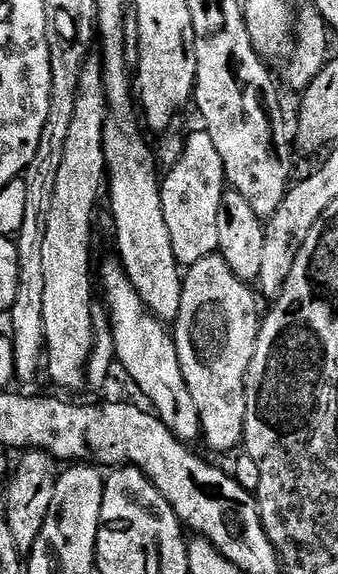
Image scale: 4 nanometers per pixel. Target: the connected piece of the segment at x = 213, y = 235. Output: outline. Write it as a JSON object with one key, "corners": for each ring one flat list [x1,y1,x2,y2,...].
{"corners":[[204,130,188,133,185,136,185,153,173,168,164,173,161,180,161,201,163,202,163,218,167,222,167,231,171,234,171,247,175,250,178,264,188,266,217,252,219,242,219,206,223,202,223,194,227,191,227,181,223,170,223,158,219,158,219,150,215,150,215,142,211,134]]}

